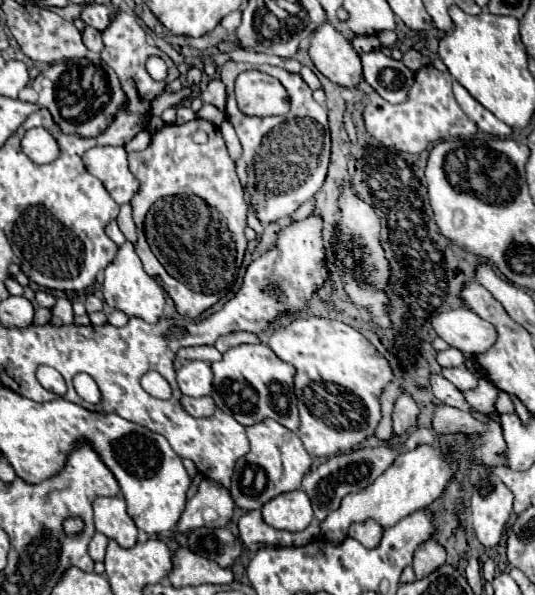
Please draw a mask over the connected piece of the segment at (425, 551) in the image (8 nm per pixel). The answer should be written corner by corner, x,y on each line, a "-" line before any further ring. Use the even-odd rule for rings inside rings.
427,540
415,550
413,570
417,578
425,578
425,574
431,574
433,570
437,570
437,566
443,564
445,564
445,550
435,540

